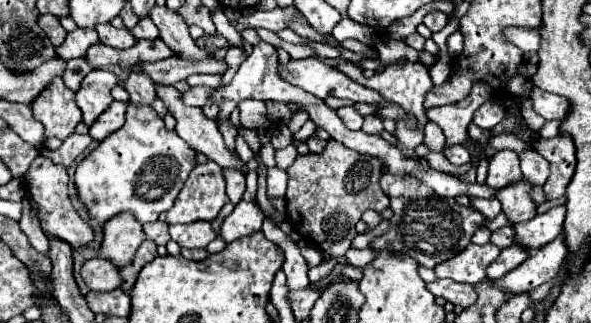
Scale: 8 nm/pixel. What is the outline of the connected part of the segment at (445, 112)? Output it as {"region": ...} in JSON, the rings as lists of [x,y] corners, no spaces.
{"region":[[[474,85],[472,93],[454,105],[444,105],[438,109],[426,109],[428,119],[438,123],[446,135],[446,145],[454,143],[468,143],[468,125],[472,123],[474,111],[484,103],[492,99],[492,89],[488,85]]]}

